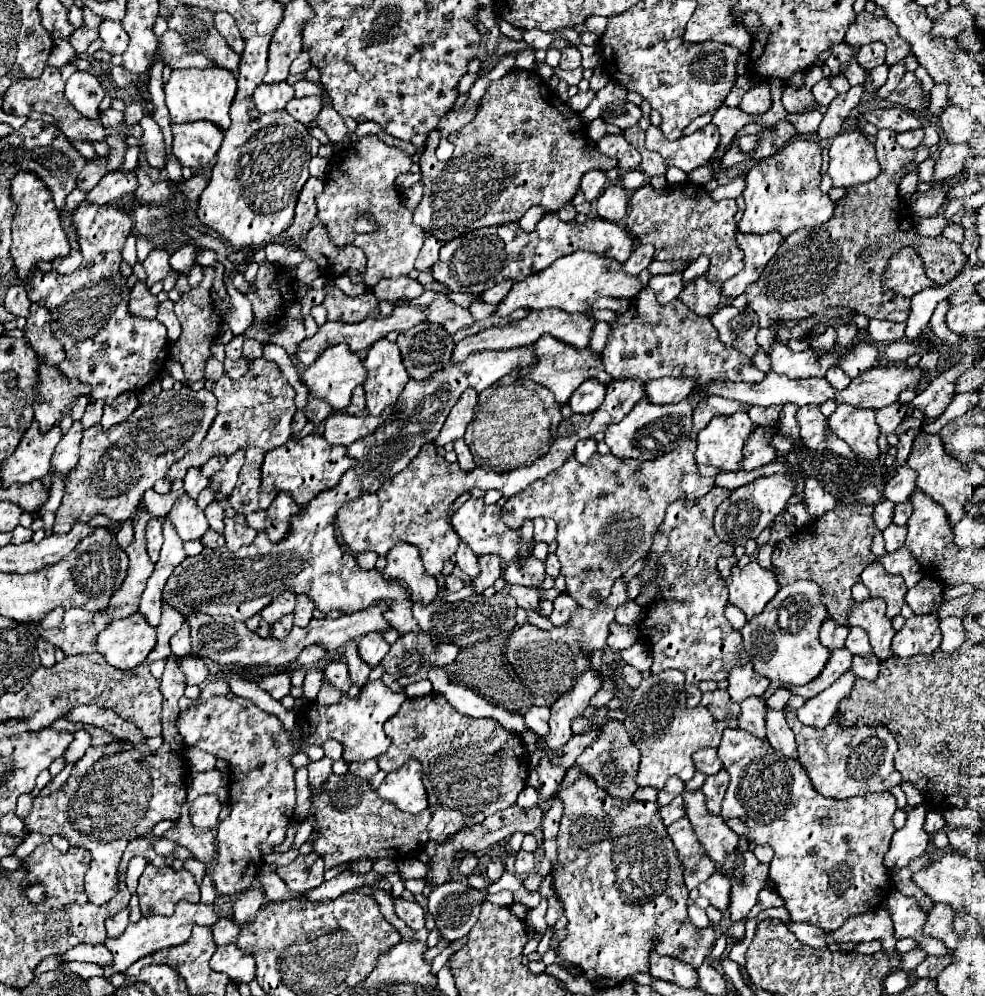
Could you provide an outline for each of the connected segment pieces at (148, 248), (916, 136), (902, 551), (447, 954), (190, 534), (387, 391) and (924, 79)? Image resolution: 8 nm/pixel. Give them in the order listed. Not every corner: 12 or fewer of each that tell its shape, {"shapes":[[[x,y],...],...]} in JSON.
{"shapes":[[[145,237],[137,238],[138,261],[143,262],[154,245]],[[922,128],[896,134],[902,148],[916,148],[924,132]],[[902,546],[896,554],[878,558],[892,574],[900,574],[908,588],[922,580],[920,564]],[[460,938],[448,946],[432,962],[431,972],[436,975],[451,956],[467,942]],[[188,494],[168,518],[182,540],[200,540],[210,528],[204,510]],[[378,340],[364,366],[366,412],[398,402],[410,380],[398,344]],[[922,66],[914,74],[920,78],[928,102],[934,80]]]}

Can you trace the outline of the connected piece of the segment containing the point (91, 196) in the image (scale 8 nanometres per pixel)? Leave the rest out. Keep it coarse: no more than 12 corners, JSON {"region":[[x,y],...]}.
{"region":[[112,172],[88,192],[88,202],[108,204],[134,194],[134,172]]}

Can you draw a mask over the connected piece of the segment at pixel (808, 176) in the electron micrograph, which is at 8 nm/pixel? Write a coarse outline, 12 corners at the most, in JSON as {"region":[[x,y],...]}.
{"region":[[820,144],[750,168],[740,232],[786,238],[832,218]]}

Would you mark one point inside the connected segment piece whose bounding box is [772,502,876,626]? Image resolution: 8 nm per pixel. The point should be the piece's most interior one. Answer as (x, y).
(832, 551)

